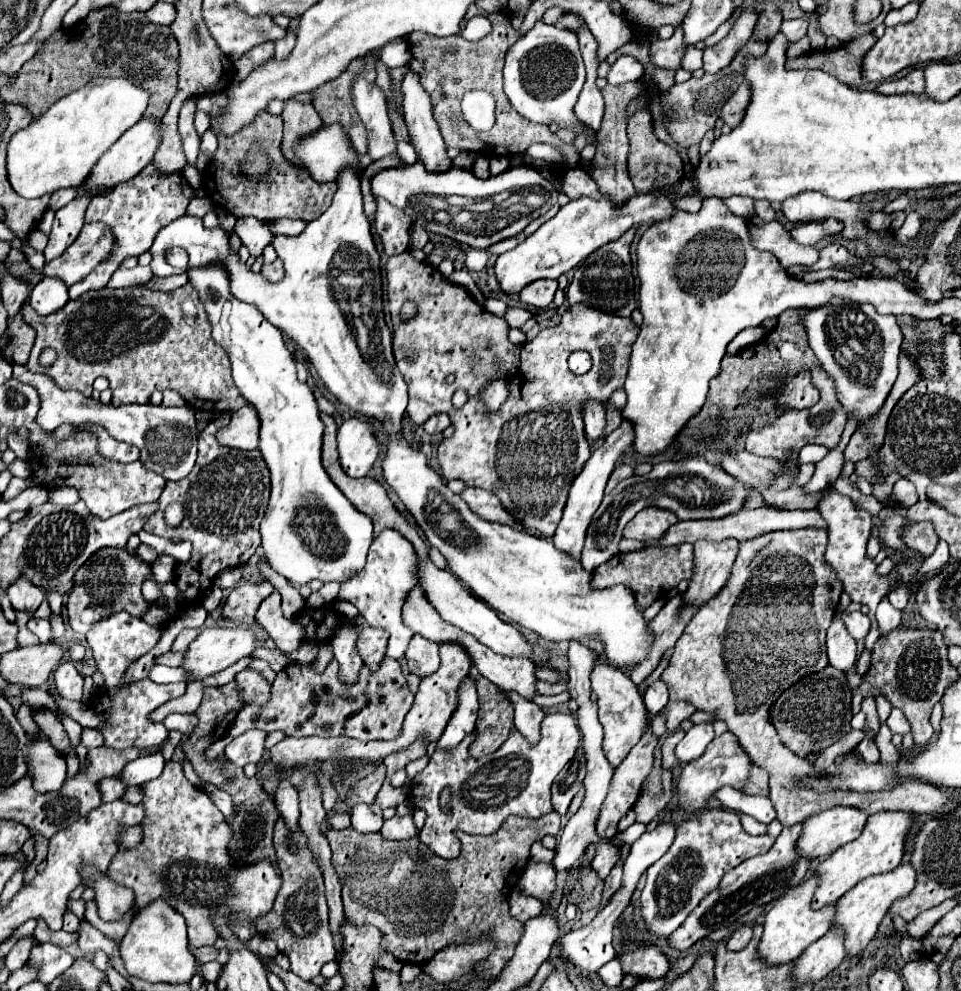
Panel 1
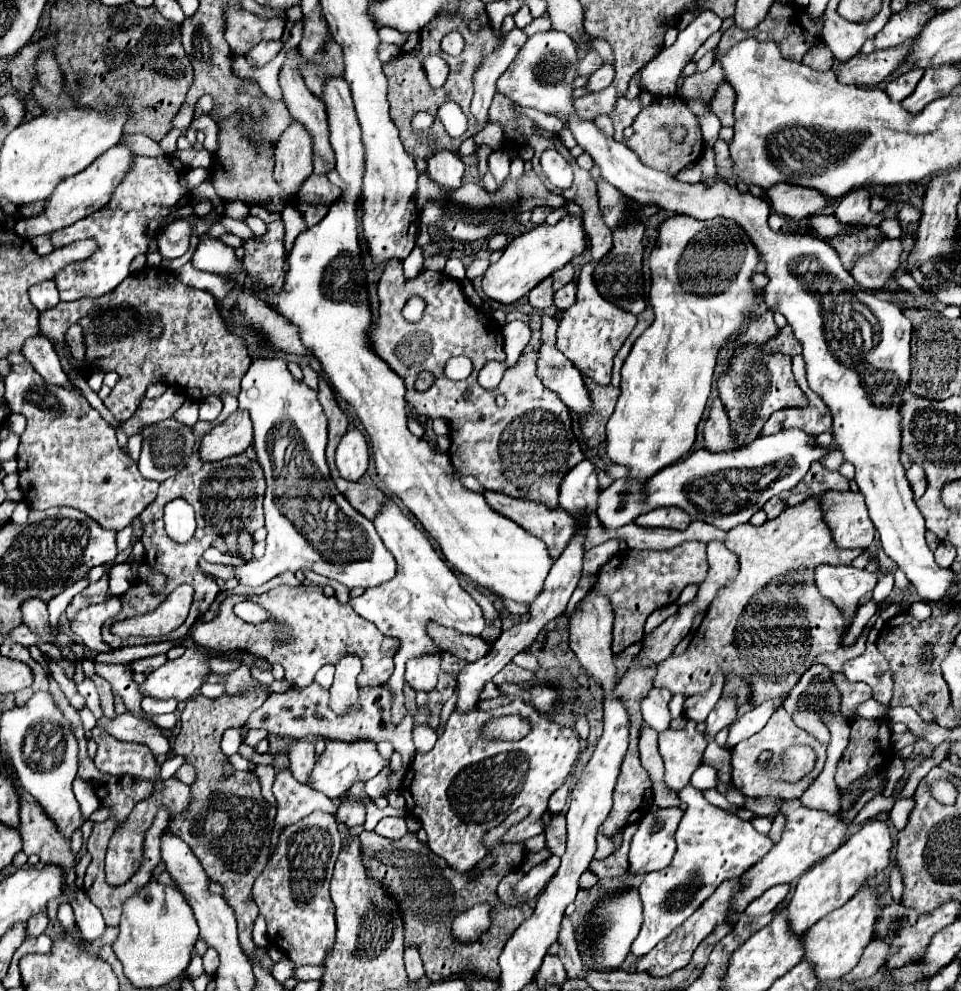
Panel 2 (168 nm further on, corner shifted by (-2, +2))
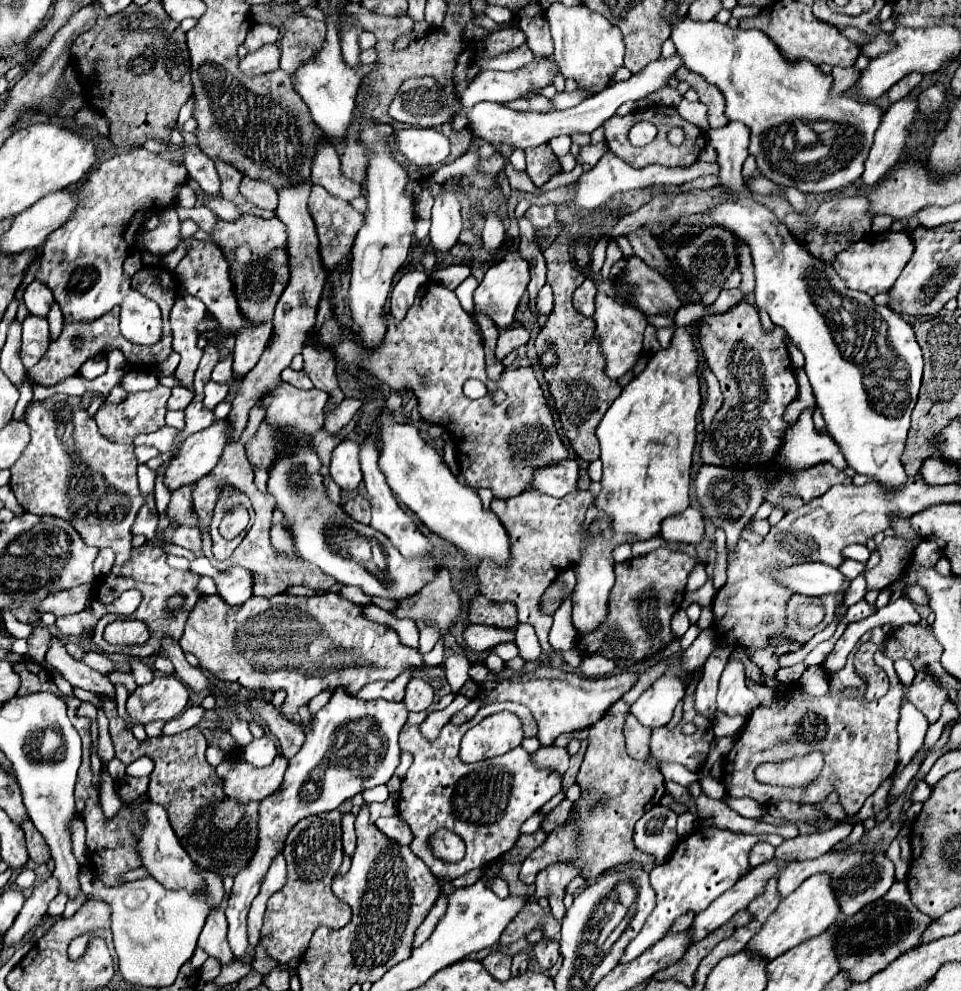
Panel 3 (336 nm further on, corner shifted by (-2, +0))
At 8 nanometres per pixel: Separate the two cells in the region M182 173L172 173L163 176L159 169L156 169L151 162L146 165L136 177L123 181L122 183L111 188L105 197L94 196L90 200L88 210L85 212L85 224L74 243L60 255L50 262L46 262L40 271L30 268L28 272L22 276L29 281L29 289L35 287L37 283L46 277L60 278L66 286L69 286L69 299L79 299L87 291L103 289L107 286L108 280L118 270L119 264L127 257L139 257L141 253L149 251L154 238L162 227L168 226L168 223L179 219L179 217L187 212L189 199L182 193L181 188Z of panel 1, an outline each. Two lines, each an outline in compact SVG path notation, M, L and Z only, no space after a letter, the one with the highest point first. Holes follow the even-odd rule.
M150 162L136 177L111 188L105 197L94 196L90 200L88 210L85 212L85 223L104 222L105 226L112 228L116 245L113 246L113 255L109 256L109 259L79 283L69 286L70 300L79 299L87 291L106 287L108 280L112 278L124 259L139 257L141 253L149 251L158 231L187 212L189 199L182 194L181 177L181 172L163 176L161 171Z
M104 222L85 223L82 230L74 243L60 255L50 262L46 262L40 271L30 268L28 272L22 276L29 281L29 289L35 287L37 283L46 277L60 278L66 286L71 286L83 280L91 271L96 270L109 256L113 255L113 246L116 245L116 237L114 237L111 227L105 226Z

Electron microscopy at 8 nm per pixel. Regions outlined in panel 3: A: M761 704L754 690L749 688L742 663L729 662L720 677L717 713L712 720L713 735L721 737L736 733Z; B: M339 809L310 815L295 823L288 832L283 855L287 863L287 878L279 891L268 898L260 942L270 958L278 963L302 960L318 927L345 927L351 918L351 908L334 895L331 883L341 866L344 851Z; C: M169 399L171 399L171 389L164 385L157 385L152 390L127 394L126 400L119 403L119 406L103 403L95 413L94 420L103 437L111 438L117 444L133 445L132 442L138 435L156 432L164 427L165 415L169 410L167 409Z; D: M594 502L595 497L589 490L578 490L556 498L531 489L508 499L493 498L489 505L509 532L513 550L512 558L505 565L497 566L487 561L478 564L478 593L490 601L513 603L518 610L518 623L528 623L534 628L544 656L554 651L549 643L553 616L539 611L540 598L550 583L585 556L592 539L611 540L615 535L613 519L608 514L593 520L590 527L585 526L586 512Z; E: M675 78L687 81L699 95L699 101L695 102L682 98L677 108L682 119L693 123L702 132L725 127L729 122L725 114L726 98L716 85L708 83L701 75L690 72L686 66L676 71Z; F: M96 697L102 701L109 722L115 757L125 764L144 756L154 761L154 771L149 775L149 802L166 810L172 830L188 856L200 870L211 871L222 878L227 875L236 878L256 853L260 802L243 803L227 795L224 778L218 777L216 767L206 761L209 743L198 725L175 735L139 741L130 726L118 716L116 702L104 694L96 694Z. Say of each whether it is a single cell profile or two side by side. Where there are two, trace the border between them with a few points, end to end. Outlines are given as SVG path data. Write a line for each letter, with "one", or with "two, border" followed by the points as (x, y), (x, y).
A: two, border (717, 712), (721, 711), (729, 715), (743, 715), (747, 719)
B: one
C: one
D: one
E: two, border (699, 101), (706, 108), (707, 121), (711, 128)
F: one

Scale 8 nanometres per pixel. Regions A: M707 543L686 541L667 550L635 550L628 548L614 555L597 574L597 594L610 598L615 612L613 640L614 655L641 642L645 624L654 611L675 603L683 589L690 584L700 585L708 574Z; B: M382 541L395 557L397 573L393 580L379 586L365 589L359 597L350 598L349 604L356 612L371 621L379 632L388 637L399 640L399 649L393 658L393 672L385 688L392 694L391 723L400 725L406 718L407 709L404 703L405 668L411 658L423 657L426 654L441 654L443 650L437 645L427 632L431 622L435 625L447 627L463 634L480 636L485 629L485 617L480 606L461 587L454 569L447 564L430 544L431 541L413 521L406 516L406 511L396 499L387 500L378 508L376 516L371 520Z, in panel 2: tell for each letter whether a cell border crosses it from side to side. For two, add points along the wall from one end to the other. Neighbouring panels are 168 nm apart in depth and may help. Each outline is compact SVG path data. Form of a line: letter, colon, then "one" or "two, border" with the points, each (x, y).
A: one
B: one

